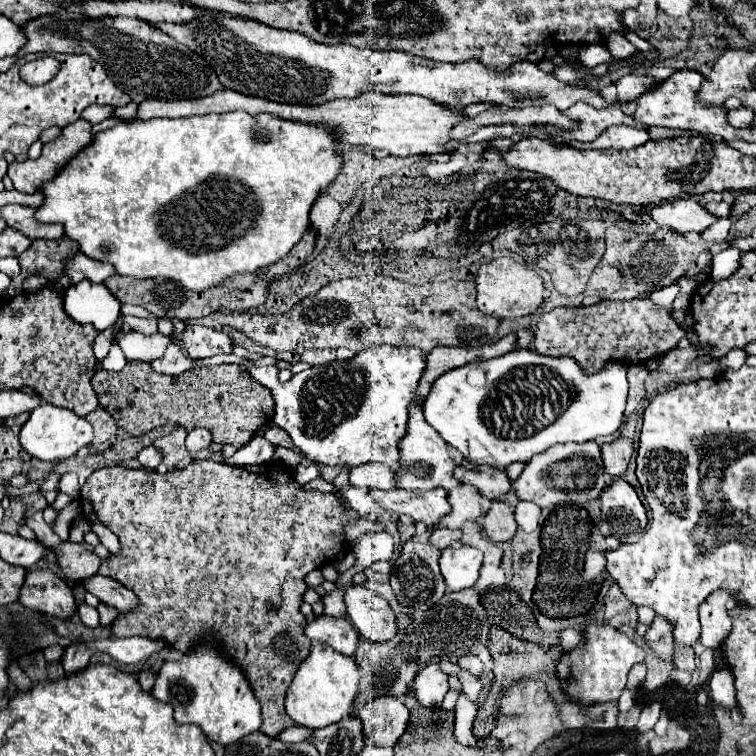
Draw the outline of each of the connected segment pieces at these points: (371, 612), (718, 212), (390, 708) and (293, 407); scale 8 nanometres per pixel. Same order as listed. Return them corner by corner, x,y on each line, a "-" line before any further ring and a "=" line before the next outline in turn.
354,585
344,595
348,617
354,627
372,643
388,643
396,637
396,615
386,599
364,585
=
712,201
712,203
708,203
706,205
706,209
714,215
714,217
728,217
730,215
730,209
732,209
732,205
728,205
728,203
724,203
724,201
=
384,695
372,699
358,713
362,719
364,735
378,747
392,747
410,723
410,711
402,699
=
374,345
350,361
310,367
286,383
276,379
276,367
248,365
246,371
272,391
276,401
272,421
292,437
304,459
328,467
378,461
394,469
398,439
406,433
408,405
424,371
424,353
412,347

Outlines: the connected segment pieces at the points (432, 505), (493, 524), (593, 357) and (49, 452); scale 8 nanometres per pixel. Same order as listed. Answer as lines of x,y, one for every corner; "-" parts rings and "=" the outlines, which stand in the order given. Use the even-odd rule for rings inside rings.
372,489
370,495
374,501
398,517
408,515
414,523
424,523
428,529
436,527
444,515
450,513
450,503
446,499
444,489
430,489
430,491
378,491
=
492,501
492,507
484,517
484,531
488,539
494,543
504,543
514,537
516,521
514,521
514,513
508,509
506,503
=
628,299
600,301
590,307
556,307
538,319
532,345
540,355
572,357
584,373
596,373
610,361
646,365
646,361
674,349
684,335
698,343
694,331
684,333
668,315
668,309
654,305
650,299
=
50,403
38,405
30,413
30,419
20,429
20,443
24,451
28,451
32,457
40,461
64,461
76,455
80,447
90,445
92,437
94,437
92,427
84,417
78,417
74,411
68,411
68,409
50,405

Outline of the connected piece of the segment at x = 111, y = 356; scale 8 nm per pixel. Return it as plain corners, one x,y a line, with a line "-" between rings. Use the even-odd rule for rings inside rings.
112,345
110,353
106,355
106,359
100,361
100,367
106,371
120,371
126,365
126,357
122,355
122,351
118,351
118,347

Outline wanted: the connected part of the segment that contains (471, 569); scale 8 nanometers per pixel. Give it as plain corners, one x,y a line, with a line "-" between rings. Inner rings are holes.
446,547
440,557
440,571
448,591
462,591
478,581
482,551
474,547

